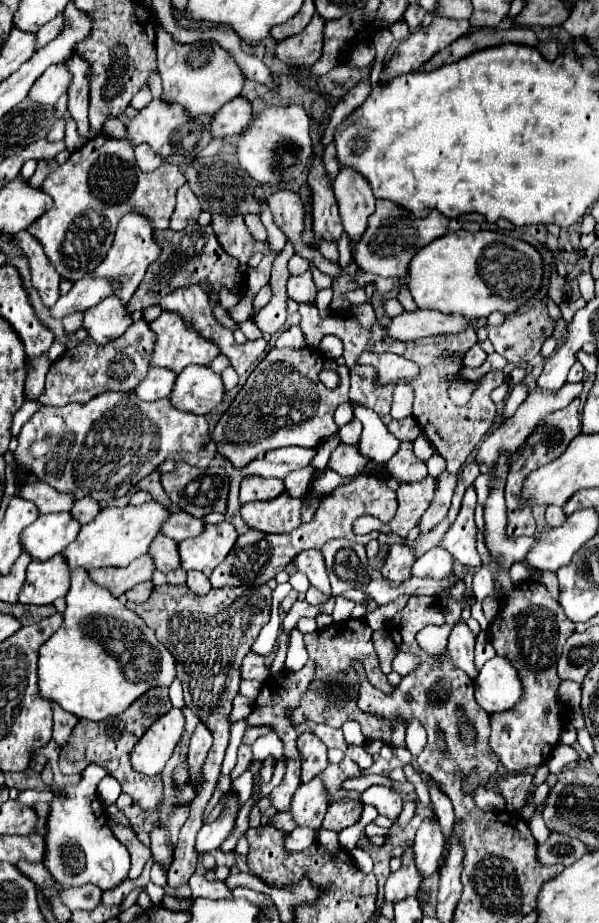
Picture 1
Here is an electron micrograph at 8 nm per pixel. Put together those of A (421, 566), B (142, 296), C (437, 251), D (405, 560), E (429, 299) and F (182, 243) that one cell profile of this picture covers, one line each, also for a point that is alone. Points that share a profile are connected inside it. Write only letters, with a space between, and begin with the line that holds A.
A
B F
C E
D

